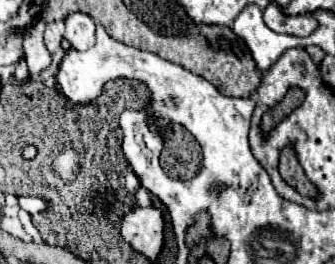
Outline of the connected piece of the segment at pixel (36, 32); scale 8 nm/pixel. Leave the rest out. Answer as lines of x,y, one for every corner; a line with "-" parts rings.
36,18
24,38
24,56
30,74
38,74
50,64
50,52
44,46
44,26
46,22
42,18

